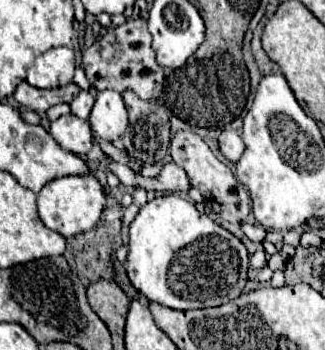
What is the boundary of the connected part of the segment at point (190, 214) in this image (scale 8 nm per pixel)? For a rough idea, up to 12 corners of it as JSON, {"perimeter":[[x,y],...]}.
{"perimeter":[[179,194],[131,222],[125,270],[149,300],[221,306],[241,240]]}

